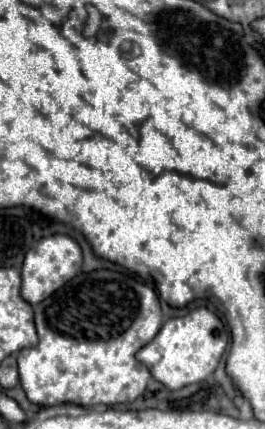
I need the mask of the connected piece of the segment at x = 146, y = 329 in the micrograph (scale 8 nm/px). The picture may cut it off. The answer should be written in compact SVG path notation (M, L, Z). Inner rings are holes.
M108 269L80 273L54 295L38 303L34 307L34 317L40 341L36 347L22 349L18 353L20 385L30 403L40 407L62 405L62 401L86 407L120 403L126 405L144 393L146 383L150 379L150 371L146 369L146 365L136 361L136 351L150 343L160 331L162 311L154 289L146 287L134 275Z

